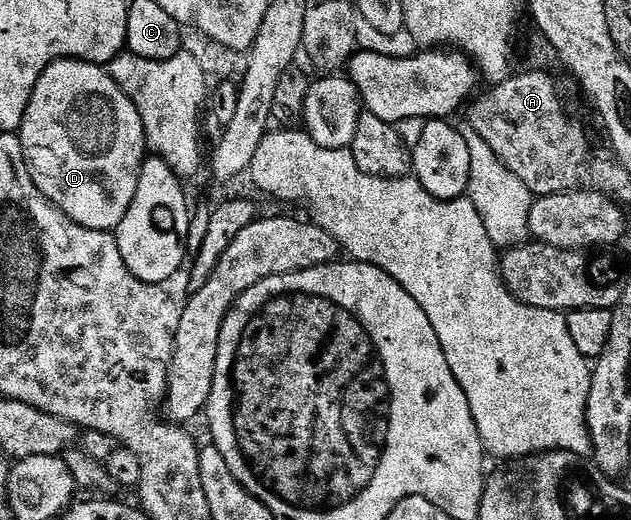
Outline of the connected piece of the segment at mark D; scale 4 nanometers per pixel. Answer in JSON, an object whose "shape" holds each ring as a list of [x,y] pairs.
{"shape":[[[63,58],[52,62],[39,76],[19,131],[25,163],[43,196],[59,207],[75,224],[92,230],[116,231],[139,184],[141,166],[147,157],[143,120],[135,104],[117,87],[100,65]]]}

